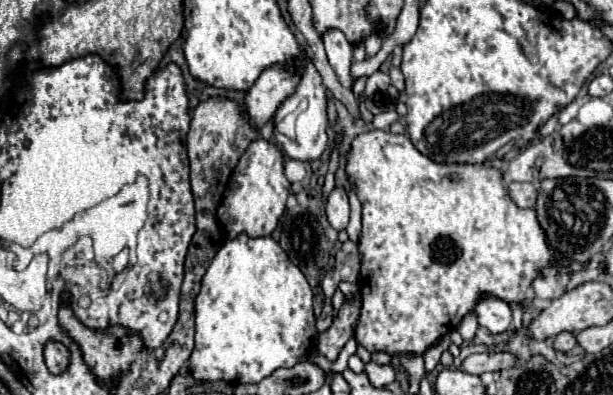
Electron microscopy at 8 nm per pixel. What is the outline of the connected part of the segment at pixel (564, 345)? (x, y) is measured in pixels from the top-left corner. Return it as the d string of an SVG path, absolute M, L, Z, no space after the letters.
M560 332L560 334L554 338L554 342L552 342L554 350L560 350L560 352L572 350L574 344L576 344L576 334L566 334L566 332Z

